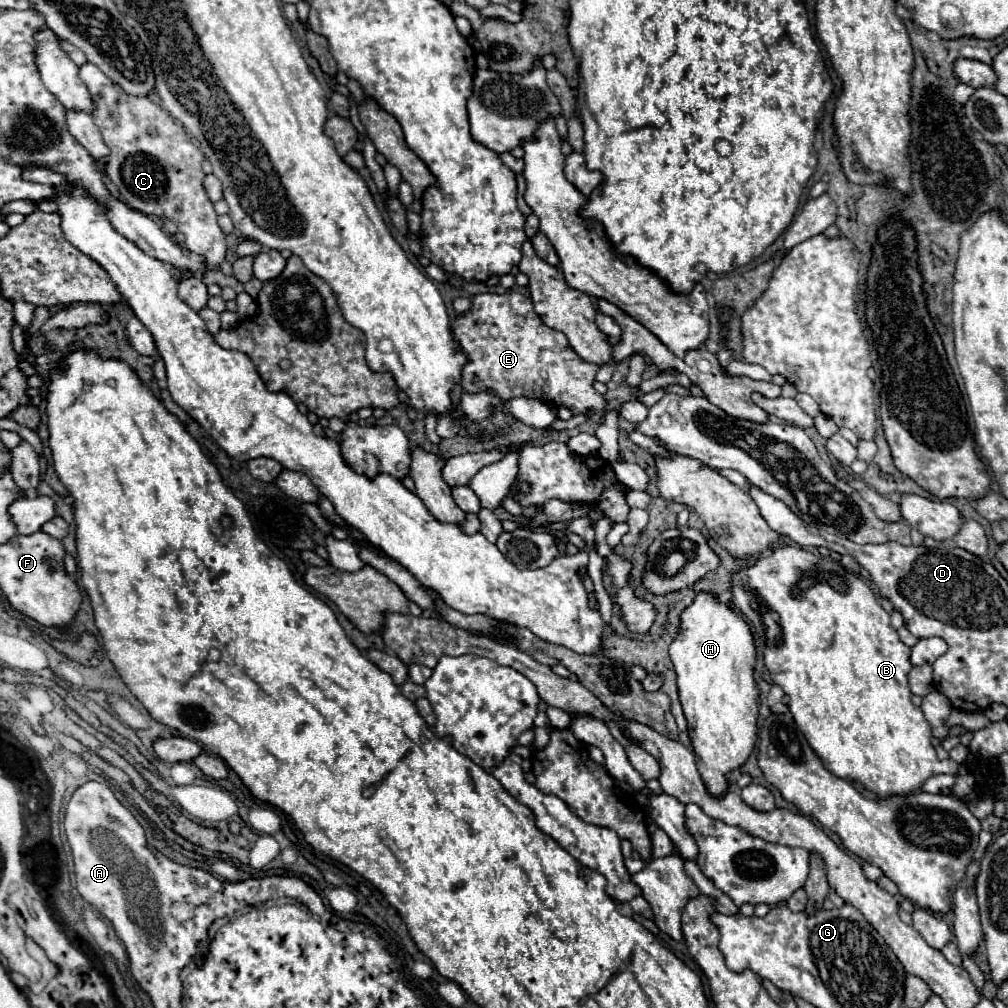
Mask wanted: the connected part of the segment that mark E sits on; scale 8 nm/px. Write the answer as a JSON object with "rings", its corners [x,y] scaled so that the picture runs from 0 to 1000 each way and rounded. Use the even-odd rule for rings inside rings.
{"rings":[[[505,289],[499,293],[491,293],[491,291],[471,293],[467,301],[469,301],[467,309],[463,313],[453,314],[449,320],[449,336],[455,338],[457,348],[463,352],[463,360],[459,362],[457,368],[459,388],[463,390],[487,388],[497,396],[529,394],[529,396],[539,396],[549,404],[563,402],[568,406],[568,410],[576,410],[582,406],[590,410],[600,406],[600,394],[588,386],[588,378],[590,378],[590,370],[594,368],[594,362],[574,356],[574,352],[564,344],[563,334],[557,328],[551,328],[537,318],[537,314],[529,307],[527,297],[523,297],[517,291]]]}

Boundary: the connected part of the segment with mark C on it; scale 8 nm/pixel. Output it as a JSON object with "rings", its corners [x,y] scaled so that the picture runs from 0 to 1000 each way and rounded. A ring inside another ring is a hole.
{"rings":[[[84,63],[82,66],[78,66],[78,76],[86,84],[88,94],[94,102],[94,108],[90,114],[94,118],[94,124],[100,130],[102,142],[108,148],[108,160],[102,162],[102,170],[110,178],[110,182],[118,188],[124,201],[130,207],[140,209],[144,213],[154,213],[154,215],[172,219],[178,225],[178,229],[184,233],[184,245],[195,253],[203,253],[203,261],[207,265],[215,265],[223,257],[223,249],[225,249],[223,231],[219,229],[211,201],[207,199],[201,188],[203,172],[199,168],[199,162],[203,154],[197,150],[197,144],[193,142],[193,138],[186,134],[182,124],[174,120],[164,108],[160,108],[160,104],[156,104],[150,96],[126,94],[116,82],[112,82],[106,74],[102,74],[102,70],[98,70],[92,63]]]}

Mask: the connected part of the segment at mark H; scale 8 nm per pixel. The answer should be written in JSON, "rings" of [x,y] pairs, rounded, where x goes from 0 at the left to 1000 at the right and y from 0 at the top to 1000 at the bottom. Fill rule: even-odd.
{"rings":[[[693,586],[684,602],[674,610],[674,628],[664,640],[664,652],[672,668],[672,682],[682,711],[684,731],[693,751],[693,765],[705,789],[715,789],[723,781],[723,765],[735,761],[751,733],[751,709],[753,709],[753,682],[747,672],[751,654],[749,632],[743,618],[723,598],[715,596],[703,586]]]}

